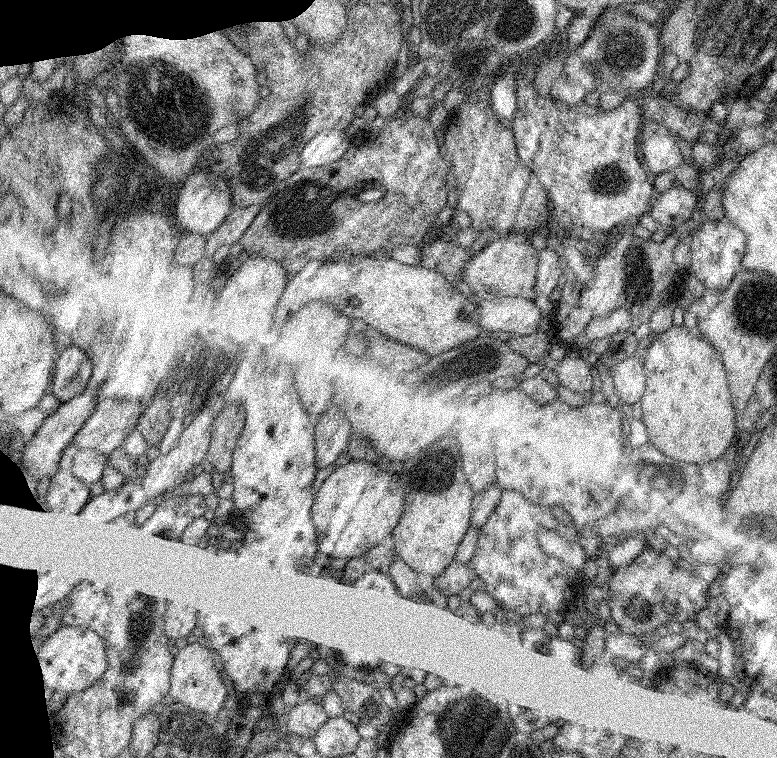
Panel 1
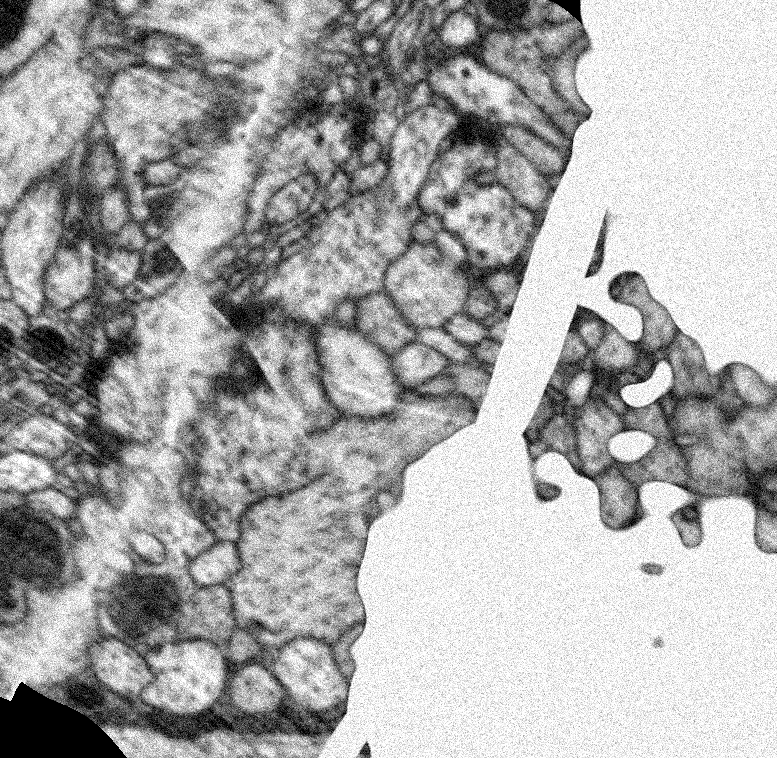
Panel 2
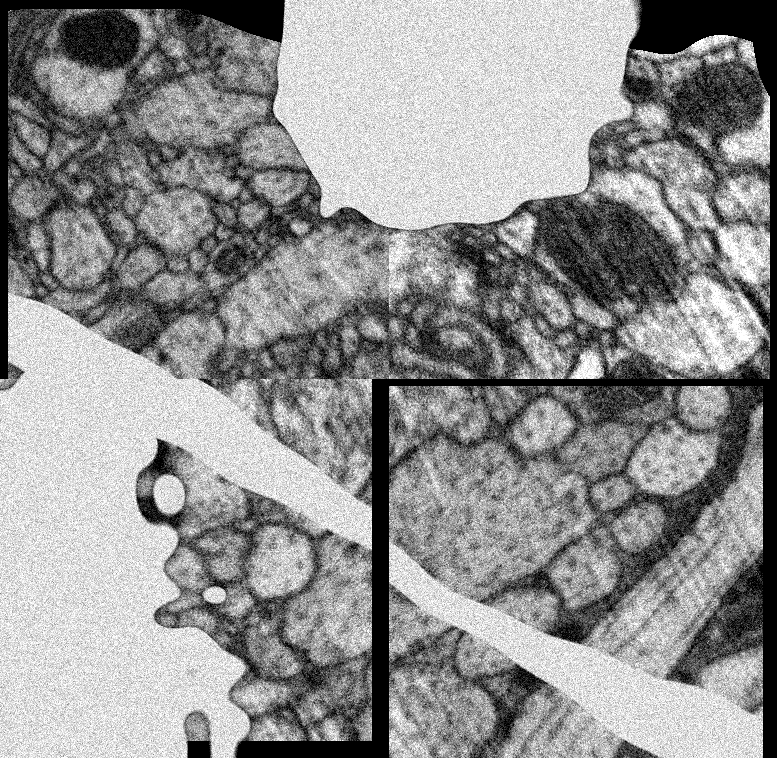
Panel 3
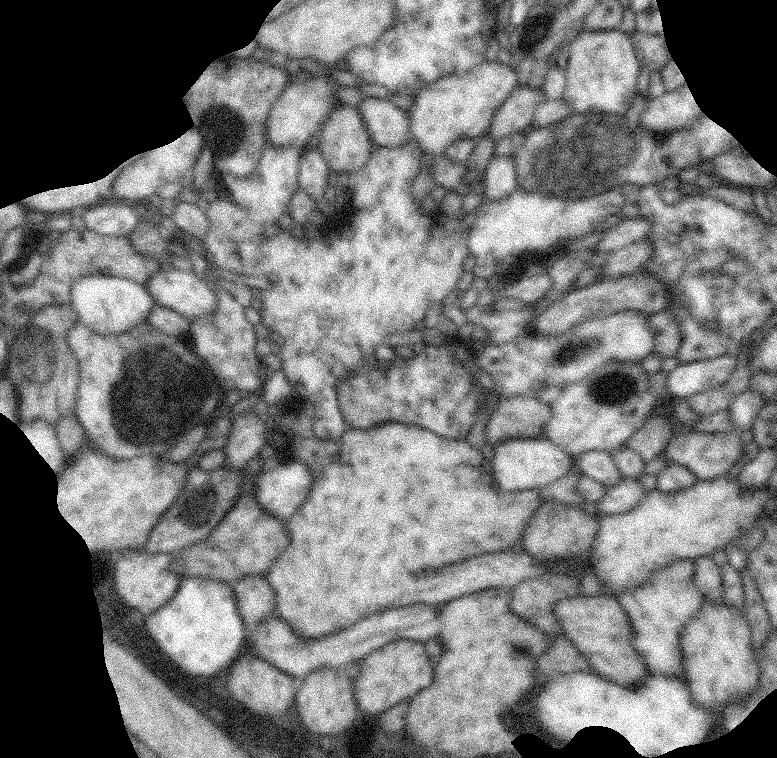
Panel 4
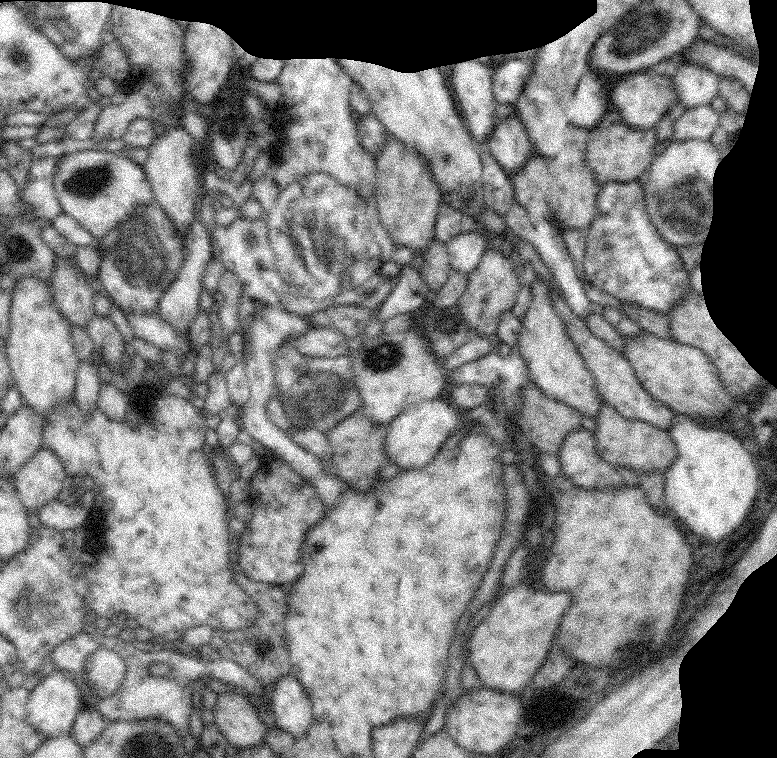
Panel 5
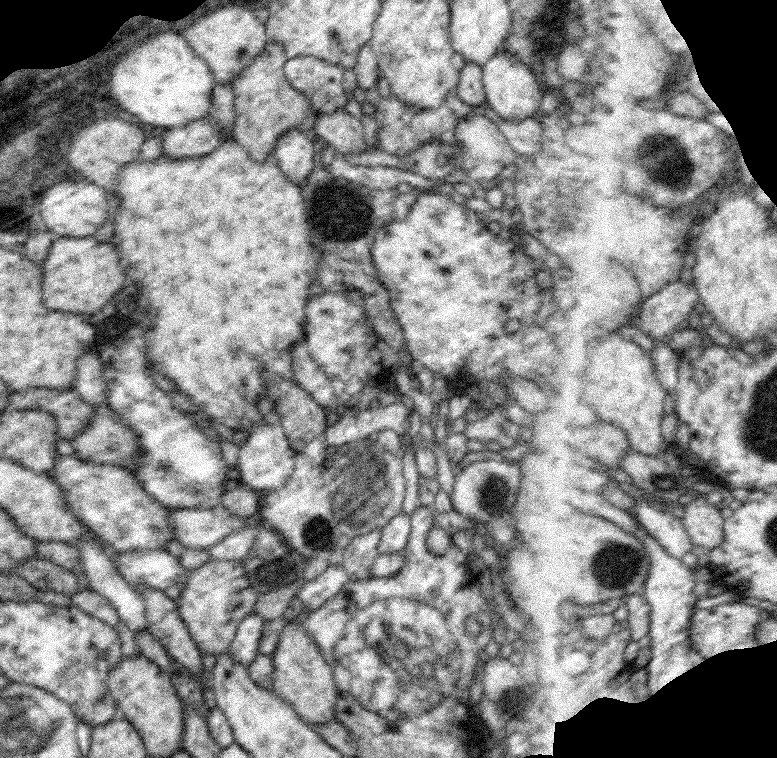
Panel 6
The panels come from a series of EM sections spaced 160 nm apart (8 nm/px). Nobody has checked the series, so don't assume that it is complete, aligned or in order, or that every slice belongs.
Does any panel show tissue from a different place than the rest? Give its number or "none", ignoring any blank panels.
1

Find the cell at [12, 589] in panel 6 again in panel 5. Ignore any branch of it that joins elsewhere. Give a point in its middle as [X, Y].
[648, 321]

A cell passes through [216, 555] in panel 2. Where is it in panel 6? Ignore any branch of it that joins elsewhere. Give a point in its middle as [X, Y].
[293, 151]

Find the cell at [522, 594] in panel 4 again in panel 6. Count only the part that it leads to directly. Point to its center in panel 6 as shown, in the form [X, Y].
[72, 416]

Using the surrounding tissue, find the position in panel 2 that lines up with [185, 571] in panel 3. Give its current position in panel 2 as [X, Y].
[409, 317]

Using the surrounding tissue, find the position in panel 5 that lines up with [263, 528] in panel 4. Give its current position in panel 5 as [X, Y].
[315, 719]

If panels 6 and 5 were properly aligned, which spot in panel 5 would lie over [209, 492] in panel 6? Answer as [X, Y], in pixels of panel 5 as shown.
[501, 383]

